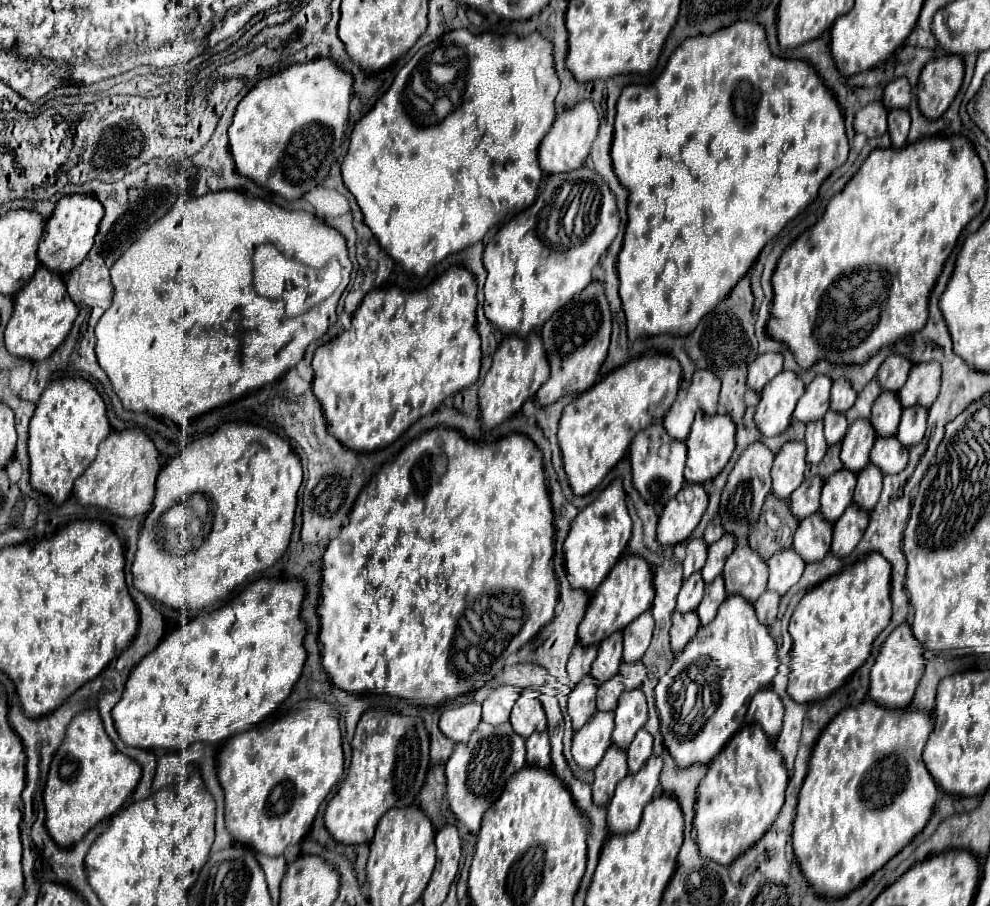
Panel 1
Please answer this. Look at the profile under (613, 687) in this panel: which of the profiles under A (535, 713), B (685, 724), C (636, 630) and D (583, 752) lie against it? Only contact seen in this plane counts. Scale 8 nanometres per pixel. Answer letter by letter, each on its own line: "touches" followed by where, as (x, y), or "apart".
A: apart
B: apart
C: apart
D: touches (605, 710)

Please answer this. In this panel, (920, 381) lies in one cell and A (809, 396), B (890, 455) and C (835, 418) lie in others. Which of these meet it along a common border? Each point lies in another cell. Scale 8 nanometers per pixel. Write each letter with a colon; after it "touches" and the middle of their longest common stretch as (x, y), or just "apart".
A: apart
B: apart
C: apart

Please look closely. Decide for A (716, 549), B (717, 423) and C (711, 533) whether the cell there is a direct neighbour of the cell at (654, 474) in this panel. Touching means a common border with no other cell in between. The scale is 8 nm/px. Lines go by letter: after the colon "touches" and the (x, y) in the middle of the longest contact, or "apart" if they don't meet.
A: apart
B: touches (684, 461)
C: apart

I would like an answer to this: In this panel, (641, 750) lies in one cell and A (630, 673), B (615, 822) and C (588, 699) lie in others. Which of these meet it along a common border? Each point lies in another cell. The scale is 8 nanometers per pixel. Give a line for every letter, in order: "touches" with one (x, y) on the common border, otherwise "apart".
A: apart
B: touches (642, 765)
C: apart

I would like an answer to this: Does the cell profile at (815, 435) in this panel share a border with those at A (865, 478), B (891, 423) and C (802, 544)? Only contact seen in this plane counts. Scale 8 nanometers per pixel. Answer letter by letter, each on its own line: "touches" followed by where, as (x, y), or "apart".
A: apart
B: apart
C: apart

